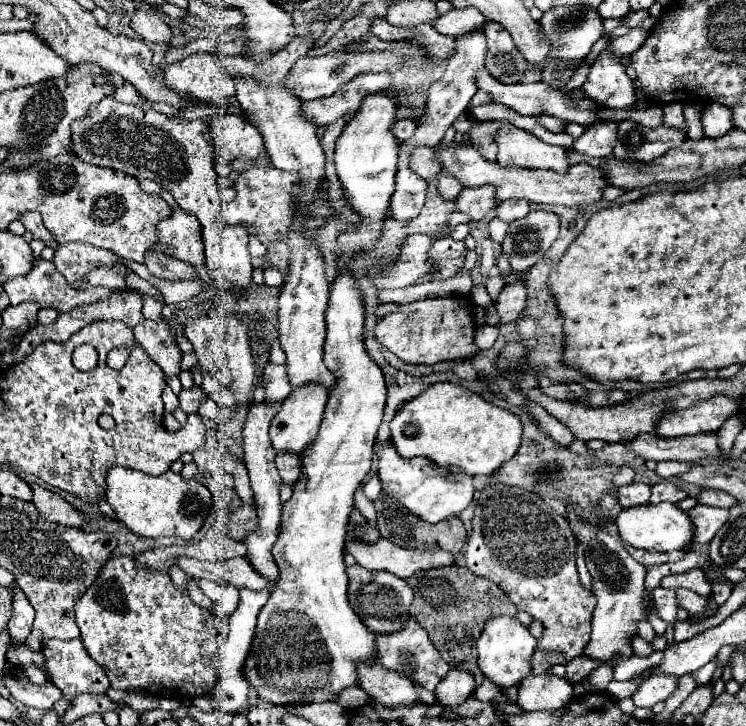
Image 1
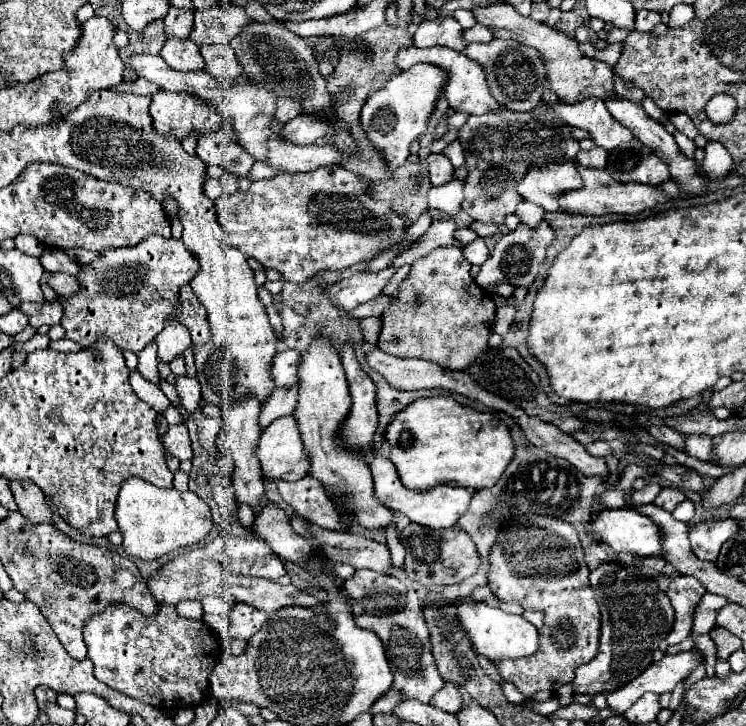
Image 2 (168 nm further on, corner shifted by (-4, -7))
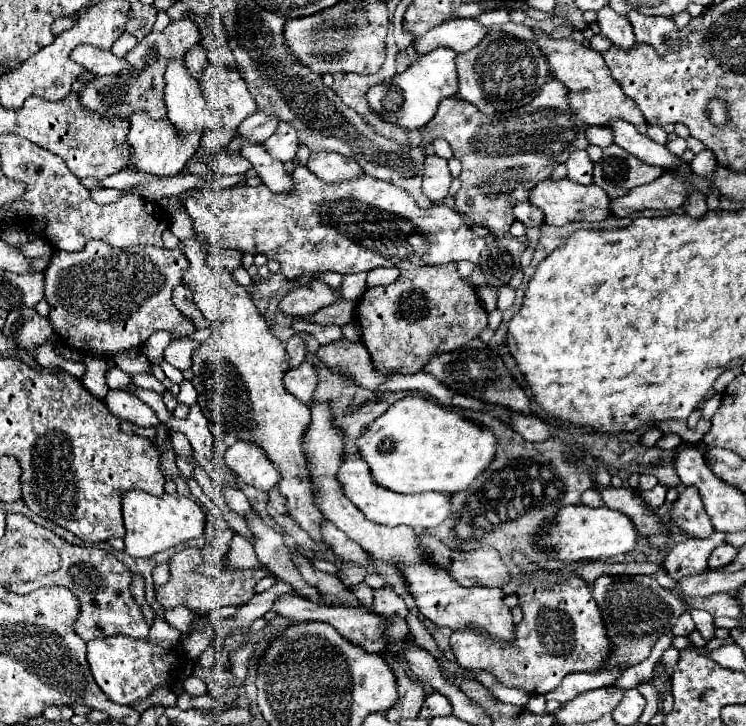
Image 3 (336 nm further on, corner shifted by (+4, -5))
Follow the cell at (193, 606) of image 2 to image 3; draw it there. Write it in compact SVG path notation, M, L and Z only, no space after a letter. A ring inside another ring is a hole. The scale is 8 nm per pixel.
M178 606L178 608L174 608L174 610L164 612L164 618L166 618L166 622L170 622L174 628L178 628L182 634L188 634L188 626L190 626L190 622L192 622L192 618L194 618L194 612L190 612L190 610L184 608L184 606Z

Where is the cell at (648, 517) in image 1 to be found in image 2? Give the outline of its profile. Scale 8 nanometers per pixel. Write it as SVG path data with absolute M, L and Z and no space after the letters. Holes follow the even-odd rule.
M604 508L604 510L600 510L598 516L590 520L588 532L596 542L608 544L614 552L630 552L640 558L654 556L662 548L662 536L660 536L660 530L656 528L656 524L650 522L648 516L636 512L634 508L618 508L618 510Z

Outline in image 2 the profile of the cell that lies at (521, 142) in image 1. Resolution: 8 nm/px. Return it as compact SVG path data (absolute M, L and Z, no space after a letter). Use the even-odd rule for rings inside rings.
M564 162L528 170L524 180L518 184L518 194L524 200L542 206L546 212L562 212L558 196L578 188L582 188L582 178L576 170L576 164Z

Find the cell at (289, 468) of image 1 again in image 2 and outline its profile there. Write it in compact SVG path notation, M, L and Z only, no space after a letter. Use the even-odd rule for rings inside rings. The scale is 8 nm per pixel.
M304 476L300 482L278 482L280 496L292 506L296 514L306 518L308 522L316 526L324 526L328 530L340 530L346 532L348 526L344 526L342 518L338 516L338 510L334 504L330 504L330 498L326 496L326 490L314 478Z

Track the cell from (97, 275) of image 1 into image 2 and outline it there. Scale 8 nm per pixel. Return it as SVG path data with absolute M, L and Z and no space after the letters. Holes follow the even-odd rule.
M56 272L50 276L48 280L48 286L54 288L56 294L60 296L70 296L70 294L76 294L78 292L78 280L76 276L70 276L70 274L62 274L62 272Z

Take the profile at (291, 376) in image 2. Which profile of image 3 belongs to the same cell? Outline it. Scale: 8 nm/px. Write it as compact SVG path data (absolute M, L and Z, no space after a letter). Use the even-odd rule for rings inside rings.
M292 338L290 342L286 342L286 354L288 354L288 368L300 366L304 362L304 352L306 348L302 346L300 338Z

